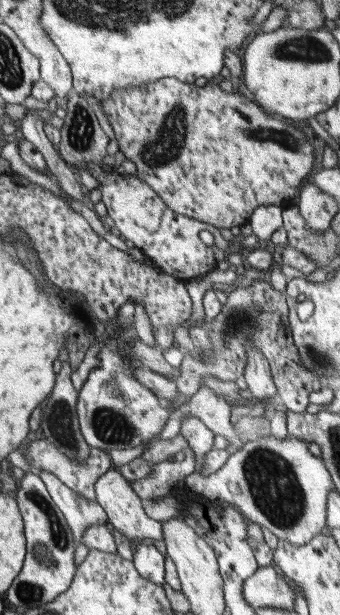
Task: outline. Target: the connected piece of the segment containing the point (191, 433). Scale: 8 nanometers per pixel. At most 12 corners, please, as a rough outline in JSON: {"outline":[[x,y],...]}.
{"outline":[[179,409],[180,433],[198,465],[211,451],[214,433]]}

